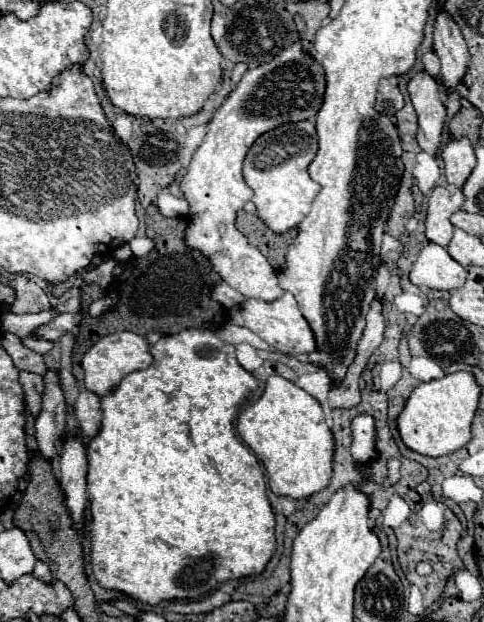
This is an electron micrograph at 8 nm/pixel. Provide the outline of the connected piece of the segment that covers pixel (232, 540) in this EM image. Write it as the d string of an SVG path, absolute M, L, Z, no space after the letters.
M183 329L175 335L163 335L155 345L151 345L149 353L153 355L153 363L147 369L129 373L117 385L117 389L113 389L101 399L103 425L97 437L93 437L87 447L87 465L89 465L87 491L89 491L89 509L93 517L91 565L99 585L105 589L123 591L141 603L157 605L169 599L199 599L215 591L223 581L261 573L269 563L271 555L275 553L277 541L275 541L275 515L267 499L265 471L257 461L257 457L251 453L251 449L245 443L241 443L233 431L233 419L237 411L253 389L257 389L259 381L239 365L235 357L235 347L231 343L221 341L213 331L207 329Z

